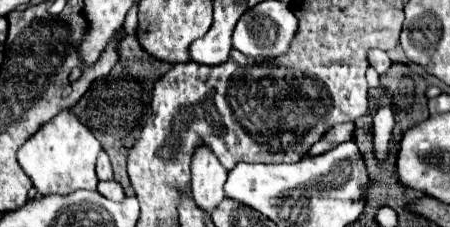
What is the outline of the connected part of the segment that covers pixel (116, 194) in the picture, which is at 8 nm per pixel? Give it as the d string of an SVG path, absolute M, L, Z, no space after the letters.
M114 179L98 181L98 193L102 193L106 199L112 199L112 201L122 201L124 199L124 191Z

